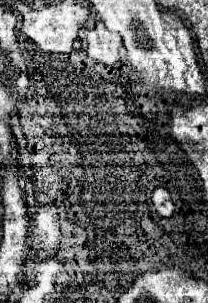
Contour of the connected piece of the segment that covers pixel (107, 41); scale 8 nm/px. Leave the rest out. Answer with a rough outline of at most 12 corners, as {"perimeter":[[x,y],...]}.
{"perimeter":[[102,21],[82,31],[90,59],[114,65],[122,57],[122,37]]}

